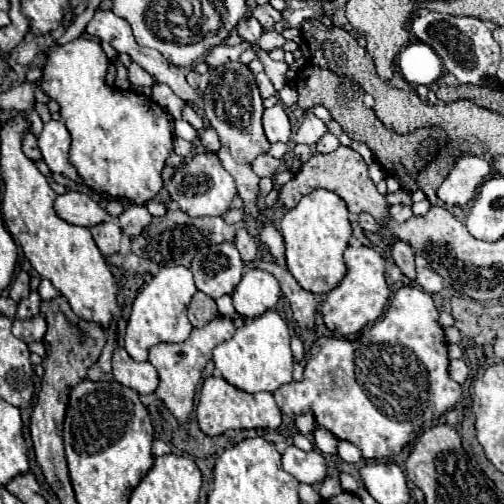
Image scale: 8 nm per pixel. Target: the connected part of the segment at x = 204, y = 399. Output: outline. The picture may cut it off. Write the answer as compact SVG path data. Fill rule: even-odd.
M211 375L203 381L197 403L197 423L205 435L223 435L227 429L277 429L281 425L281 411L271 393L249 395L229 385L221 375Z

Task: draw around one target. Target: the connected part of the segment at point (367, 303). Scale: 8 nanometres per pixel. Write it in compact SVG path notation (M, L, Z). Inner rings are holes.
M347 247L343 253L343 261L347 273L343 281L325 295L323 303L319 305L319 311L323 315L323 323L327 329L339 331L341 335L347 337L381 317L389 299L389 287L385 283L383 257L371 247Z

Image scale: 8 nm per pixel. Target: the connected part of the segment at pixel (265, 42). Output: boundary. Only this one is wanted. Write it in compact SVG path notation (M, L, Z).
M265 31L265 33L261 35L259 47L261 47L263 51L271 51L271 49L283 47L283 43L285 43L285 37L283 37L281 33L277 33L277 31Z

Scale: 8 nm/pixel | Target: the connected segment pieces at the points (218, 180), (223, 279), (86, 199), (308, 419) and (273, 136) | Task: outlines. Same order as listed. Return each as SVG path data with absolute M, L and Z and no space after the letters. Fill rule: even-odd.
M197 153L189 163L175 171L169 183L169 195L181 207L181 211L189 213L191 217L207 217L227 213L237 189L233 177L223 169L215 153Z
M221 243L199 253L191 263L191 271L195 287L213 299L219 299L231 295L239 285L243 277L243 261L233 243Z
M69 191L65 195L59 195L55 199L55 211L63 221L79 227L93 227L107 219L103 207L97 201L93 201L89 195L79 191Z
M303 413L296 416L294 424L300 433L307 435L312 433L314 429L315 419L311 414Z
M281 105L265 109L265 113L263 113L263 129L265 129L265 135L267 135L267 139L271 143L277 143L277 141L287 143L289 141L289 135L291 135L289 117L283 111Z

